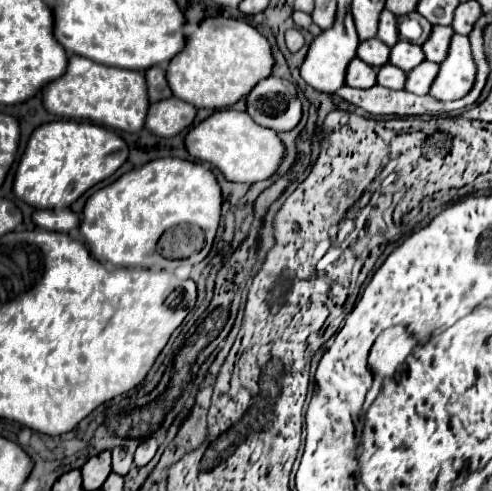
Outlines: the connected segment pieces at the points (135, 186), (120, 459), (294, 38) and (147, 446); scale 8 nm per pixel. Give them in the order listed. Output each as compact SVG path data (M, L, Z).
M165 157L165 159L149 161L139 169L131 169L123 173L117 181L97 189L85 201L79 233L89 245L89 251L97 261L101 263L109 261L119 267L129 267L129 265L145 267L145 265L151 265L151 253L155 251L155 243L161 237L161 233L167 231L169 227L175 227L181 223L199 225L205 233L207 245L211 245L219 225L219 211L221 211L221 189L215 175L211 173L211 167L207 163L191 163L191 161L183 161L175 157Z
M115 447L111 453L113 453L113 463L111 463L113 471L119 475L125 475L133 463L133 455L125 447Z
M289 29L285 33L285 43L287 43L289 53L297 53L303 47L303 35L301 35L301 31L299 29Z
M147 437L147 439L143 439L143 441L139 443L137 451L135 451L135 465L141 467L141 465L149 463L151 457L155 455L155 451L157 451L157 441L155 441L155 437Z

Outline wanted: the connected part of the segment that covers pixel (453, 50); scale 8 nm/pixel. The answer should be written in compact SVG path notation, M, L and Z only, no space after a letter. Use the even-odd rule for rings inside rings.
M453 35L447 57L439 63L439 73L431 83L429 97L437 101L455 101L467 95L475 81L475 63L471 57L469 39L465 35Z

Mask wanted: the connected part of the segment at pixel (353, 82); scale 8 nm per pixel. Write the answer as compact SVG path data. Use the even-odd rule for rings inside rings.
M353 59L347 67L347 73L345 73L345 85L349 87L359 87L359 89L367 89L367 87L373 87L375 85L375 69L367 63L363 63L361 59Z

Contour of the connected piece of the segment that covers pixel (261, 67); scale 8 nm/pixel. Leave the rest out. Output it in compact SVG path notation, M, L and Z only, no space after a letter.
M207 17L199 23L199 29L193 31L191 35L185 37L185 47L171 59L167 65L167 83L171 93L181 99L191 103L193 107L205 107L205 109L225 109L243 99L251 87L259 79L265 79L271 75L273 67L273 55L271 55L271 45L269 41L249 23L239 21L239 19L227 19L227 17Z

